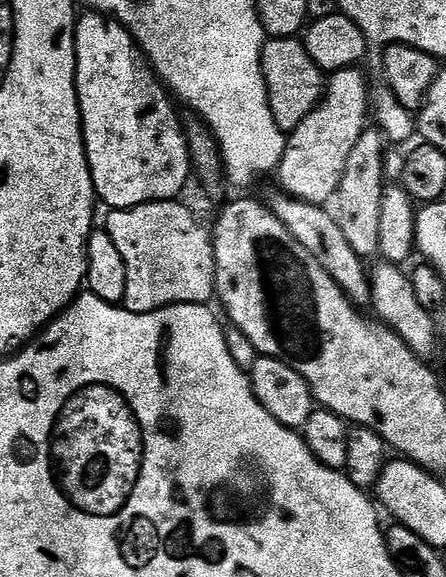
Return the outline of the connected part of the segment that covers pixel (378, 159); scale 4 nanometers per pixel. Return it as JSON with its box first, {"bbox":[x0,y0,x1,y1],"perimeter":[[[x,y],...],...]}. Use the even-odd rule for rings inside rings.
{"bbox":[334,129,386,261],"perimeter":[[[365,129],[358,137],[354,149],[350,149],[350,158],[342,173],[342,181],[334,196],[334,214],[350,249],[358,253],[362,261],[368,261],[371,255],[379,252],[378,220],[382,209],[382,193],[386,186],[386,138],[379,129]]]}

